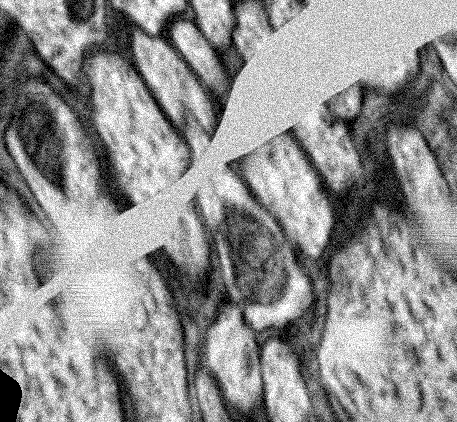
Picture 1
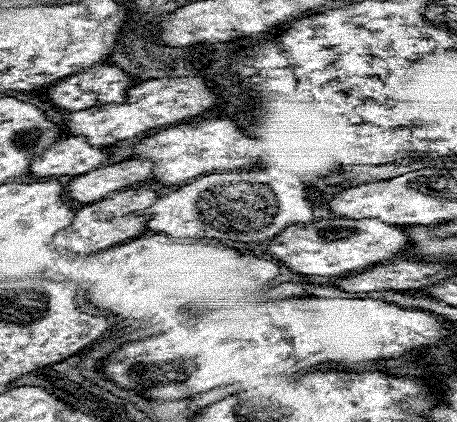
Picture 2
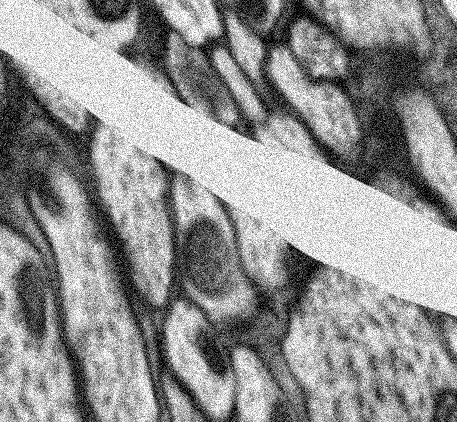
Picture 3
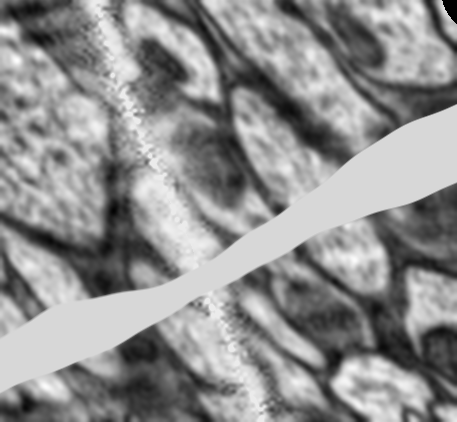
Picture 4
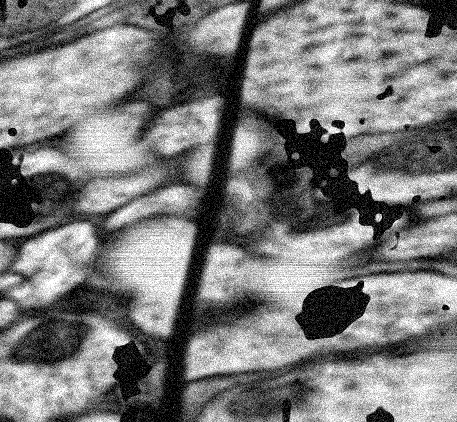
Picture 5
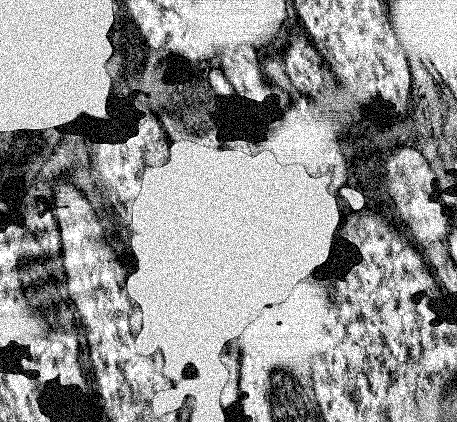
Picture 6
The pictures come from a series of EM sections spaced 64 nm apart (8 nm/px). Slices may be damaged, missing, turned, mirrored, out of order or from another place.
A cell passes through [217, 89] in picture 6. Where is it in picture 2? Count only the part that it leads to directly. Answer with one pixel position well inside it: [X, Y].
[88, 187]

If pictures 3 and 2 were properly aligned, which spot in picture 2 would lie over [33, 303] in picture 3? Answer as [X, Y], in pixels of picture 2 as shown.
[270, 415]

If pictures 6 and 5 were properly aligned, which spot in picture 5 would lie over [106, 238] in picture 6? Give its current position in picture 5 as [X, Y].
[221, 330]

